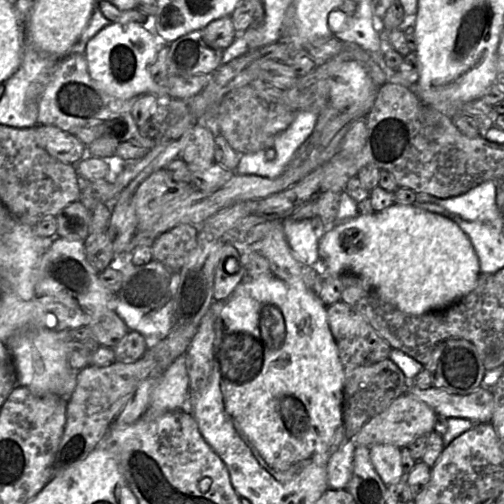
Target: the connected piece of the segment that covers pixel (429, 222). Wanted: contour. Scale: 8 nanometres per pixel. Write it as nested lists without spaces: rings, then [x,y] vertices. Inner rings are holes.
[[[394,204],[380,212],[336,222],[320,237],[318,250],[319,268],[340,275],[351,272],[362,278],[382,301],[414,315],[447,309],[475,287],[481,272],[472,243],[455,223],[412,204]]]

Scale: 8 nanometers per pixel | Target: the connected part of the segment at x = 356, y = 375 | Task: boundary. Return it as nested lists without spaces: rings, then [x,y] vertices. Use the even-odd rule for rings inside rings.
[[[390,359],[368,366],[345,369],[342,417],[346,439],[350,440],[365,423],[388,409],[394,400],[409,393],[411,380]]]

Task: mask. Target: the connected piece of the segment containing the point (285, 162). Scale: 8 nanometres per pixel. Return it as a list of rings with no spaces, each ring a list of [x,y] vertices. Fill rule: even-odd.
[[[275,139],[273,148],[276,153],[273,160],[266,158],[266,150],[240,155],[240,161],[235,172],[237,174],[257,175],[270,179],[280,177],[289,165],[293,155],[289,153],[286,145],[275,142]]]

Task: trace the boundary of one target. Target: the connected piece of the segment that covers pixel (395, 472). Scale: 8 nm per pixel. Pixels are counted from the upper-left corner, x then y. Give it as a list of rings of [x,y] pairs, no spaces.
[[[375,444],[369,447],[371,462],[386,486],[404,477],[400,449],[391,444]]]

